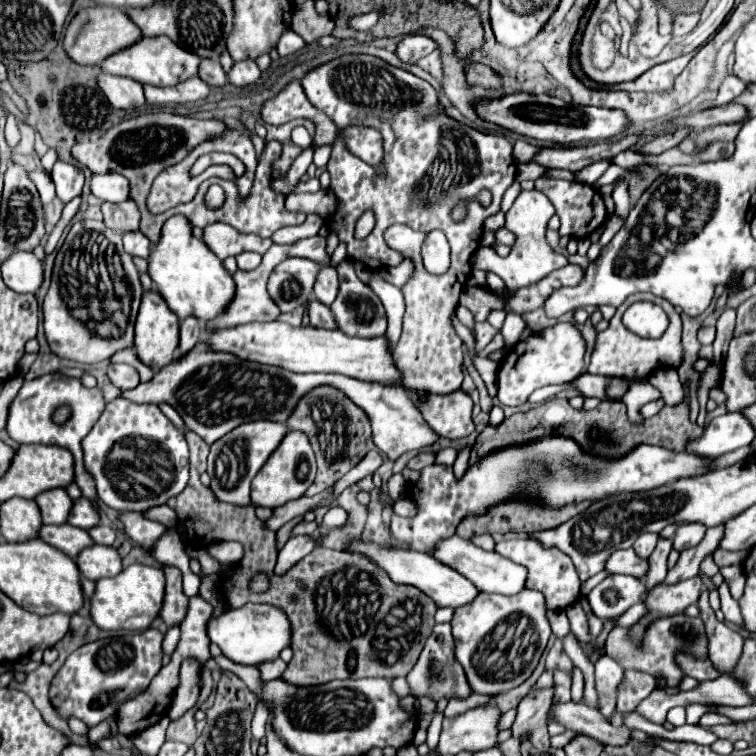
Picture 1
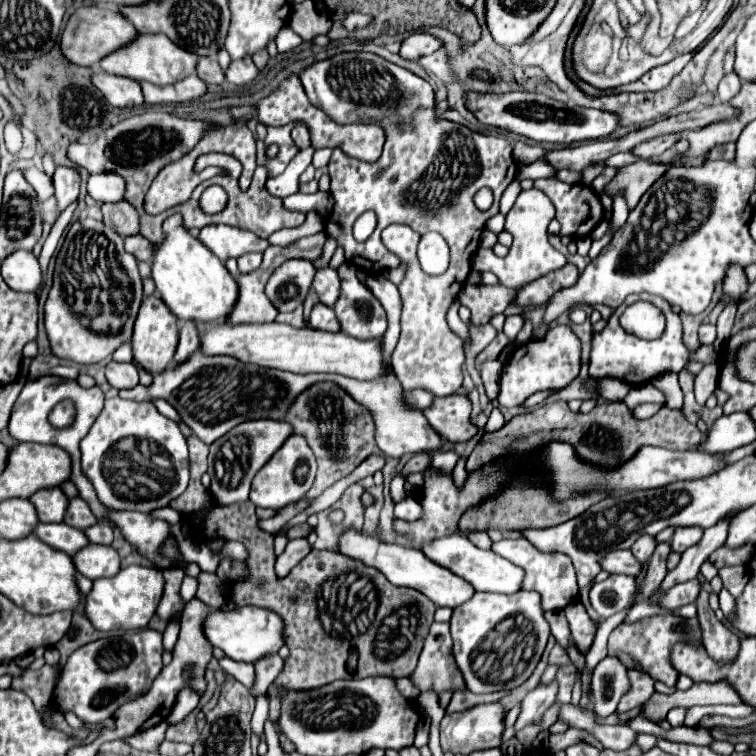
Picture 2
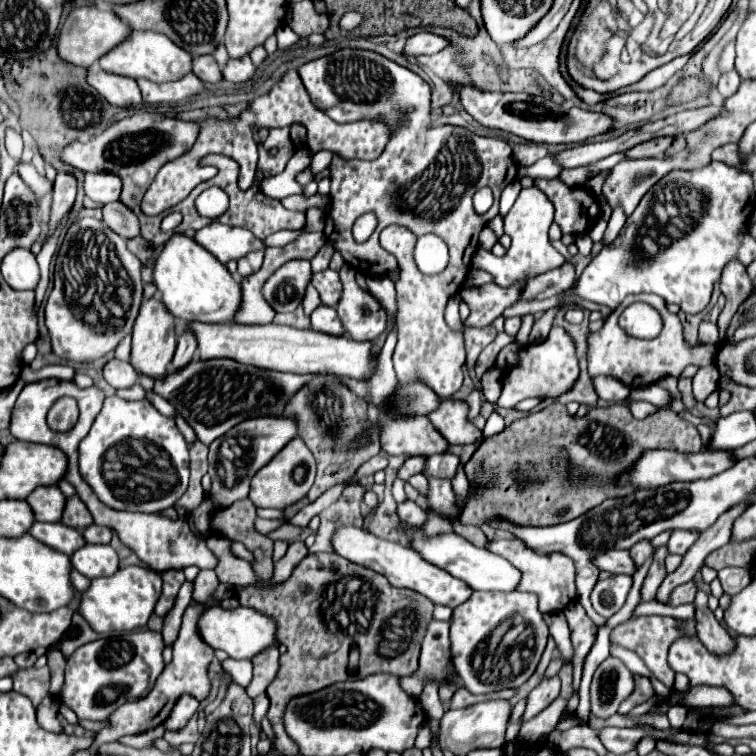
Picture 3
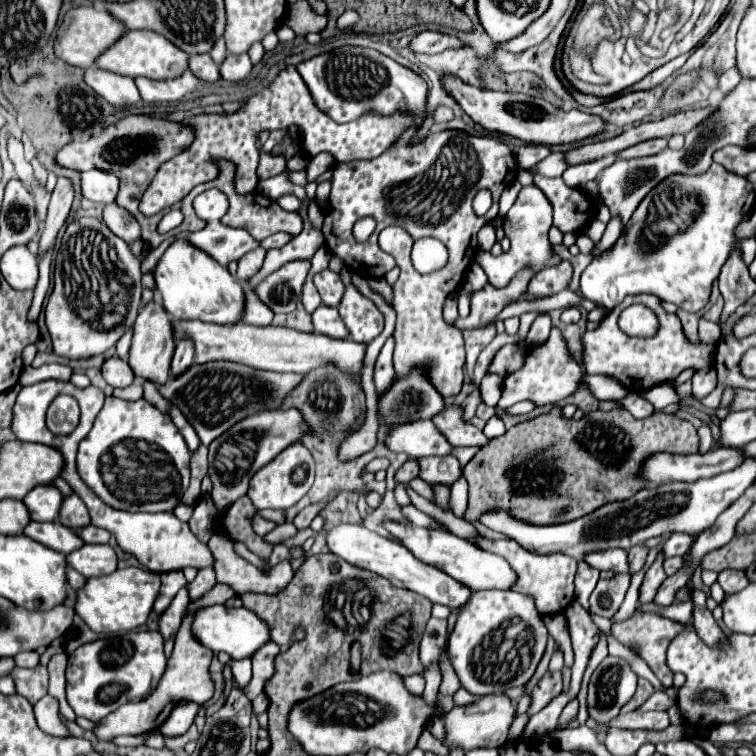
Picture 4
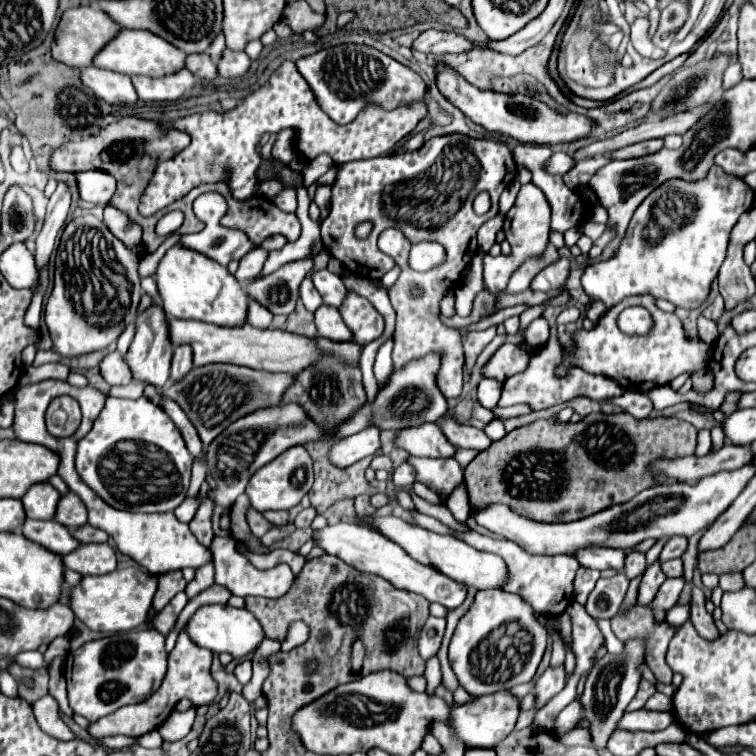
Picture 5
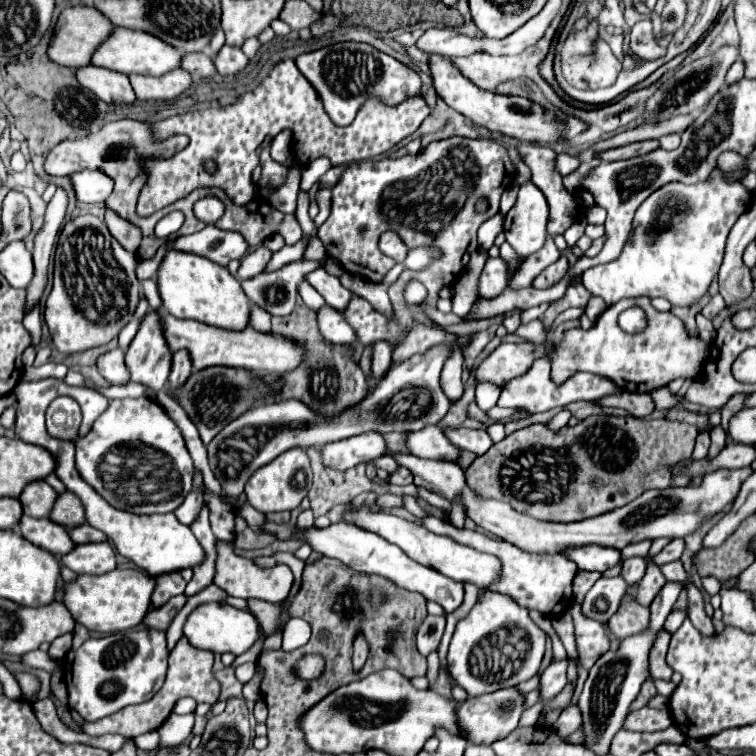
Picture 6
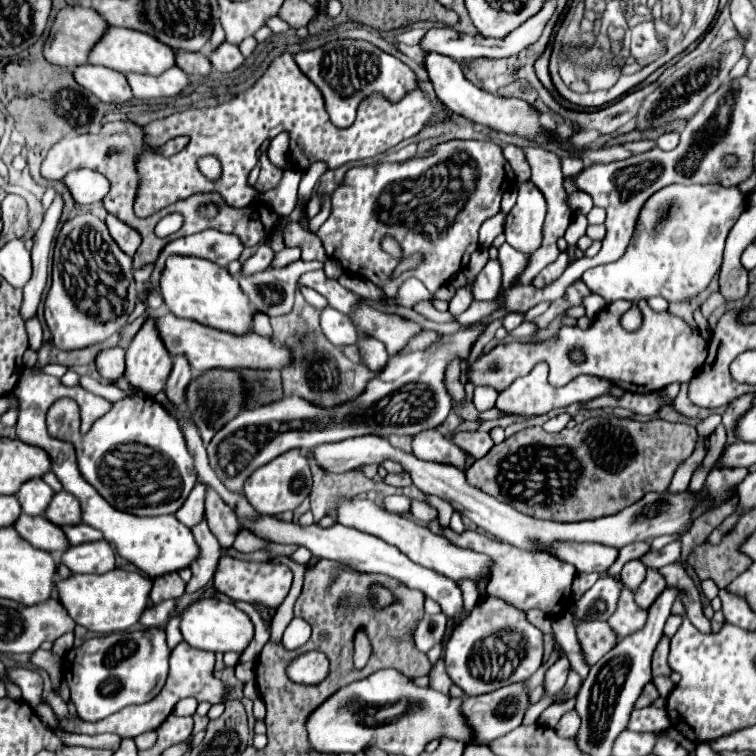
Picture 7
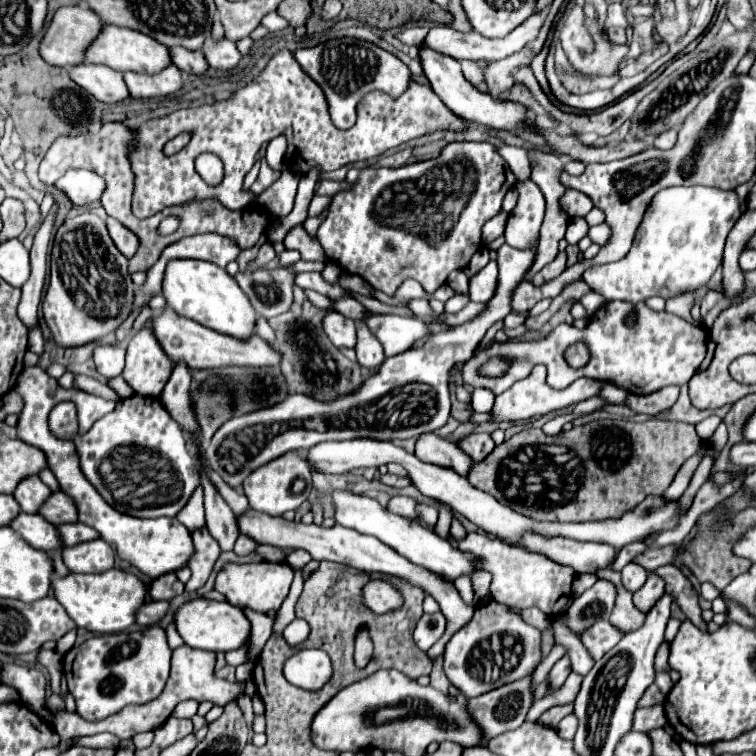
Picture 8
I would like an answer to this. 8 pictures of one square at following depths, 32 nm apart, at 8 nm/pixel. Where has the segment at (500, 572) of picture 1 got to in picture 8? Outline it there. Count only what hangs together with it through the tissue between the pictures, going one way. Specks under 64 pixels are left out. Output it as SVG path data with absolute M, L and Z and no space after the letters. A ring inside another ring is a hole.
M336 490L336 492L332 492L332 504L334 504L334 518L340 526L346 526L360 534L368 534L368 536L382 540L386 546L394 548L398 554L408 558L412 564L424 566L424 568L428 568L436 574L444 574L452 580L458 578L460 574L470 574L472 570L476 570L472 556L452 548L446 540L436 536L430 528L390 512L388 508L380 506L378 500L374 500L374 498L360 496L360 494L354 494L348 490Z

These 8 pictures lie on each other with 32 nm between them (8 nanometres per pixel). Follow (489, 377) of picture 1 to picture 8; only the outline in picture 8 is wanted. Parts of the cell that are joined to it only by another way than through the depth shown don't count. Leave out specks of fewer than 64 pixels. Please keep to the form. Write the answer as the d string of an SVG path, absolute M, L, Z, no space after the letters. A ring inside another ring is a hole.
M476 388L476 390L472 392L472 408L474 408L474 412L490 412L494 398L496 398L496 396L494 396L490 390Z

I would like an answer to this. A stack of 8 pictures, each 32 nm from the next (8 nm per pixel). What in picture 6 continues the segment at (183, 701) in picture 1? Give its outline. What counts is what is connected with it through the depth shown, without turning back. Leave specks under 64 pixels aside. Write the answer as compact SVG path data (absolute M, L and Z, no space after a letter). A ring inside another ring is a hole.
M170 714L164 724L158 728L158 734L160 734L160 744L154 752L162 750L162 748L168 748L168 746L174 746L174 744L182 744L190 732L192 732L192 726L194 726L194 714L186 714L186 716L178 716L178 714Z

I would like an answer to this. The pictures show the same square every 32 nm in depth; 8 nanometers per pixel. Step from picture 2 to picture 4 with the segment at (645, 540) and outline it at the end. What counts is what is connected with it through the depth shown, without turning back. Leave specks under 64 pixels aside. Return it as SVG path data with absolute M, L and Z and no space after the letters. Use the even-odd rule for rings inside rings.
M636 546L628 552L628 566L630 566L630 576L634 576L636 572L640 572L644 568L644 562L646 562L646 554L648 554L648 548L644 546Z

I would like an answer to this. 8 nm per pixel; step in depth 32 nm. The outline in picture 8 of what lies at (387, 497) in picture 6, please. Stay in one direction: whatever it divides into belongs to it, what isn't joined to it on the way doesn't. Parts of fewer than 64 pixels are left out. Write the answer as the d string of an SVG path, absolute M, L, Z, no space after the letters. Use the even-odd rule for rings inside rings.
M394 496L388 504L388 508L404 518L418 518L418 510L416 510L416 500L414 498L408 498L408 496Z

